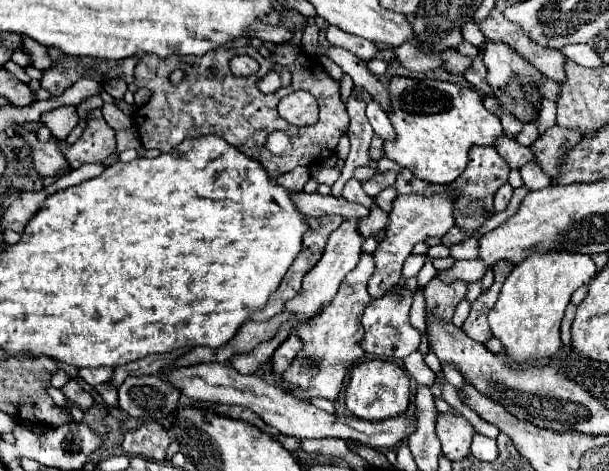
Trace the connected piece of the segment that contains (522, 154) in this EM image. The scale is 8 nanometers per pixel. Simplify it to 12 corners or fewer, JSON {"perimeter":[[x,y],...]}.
{"perimeter":[[501,136],[497,152],[507,166],[521,170],[533,162],[529,148],[517,140]]}

